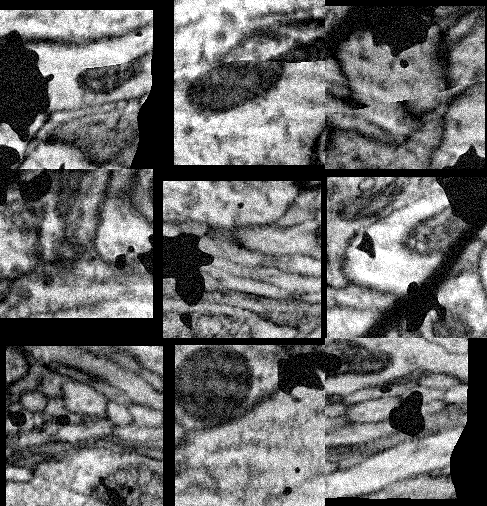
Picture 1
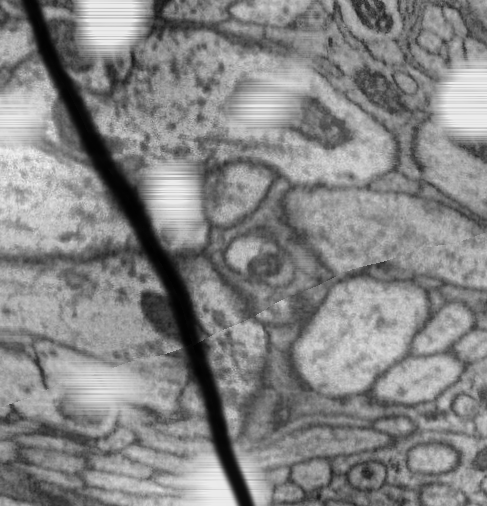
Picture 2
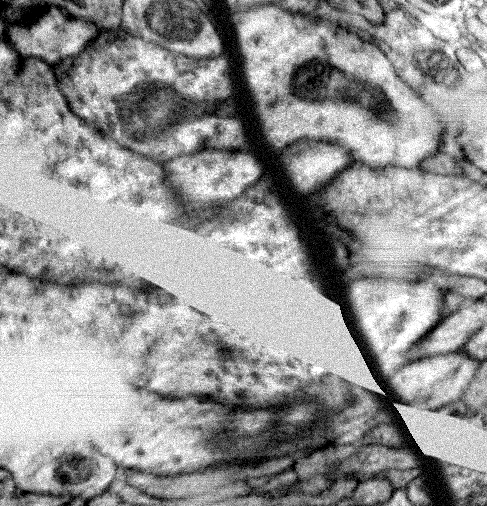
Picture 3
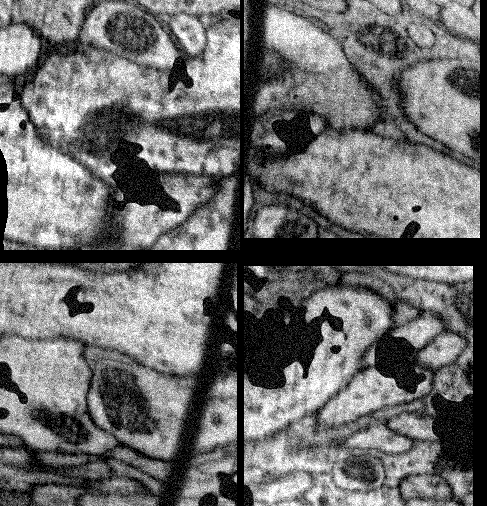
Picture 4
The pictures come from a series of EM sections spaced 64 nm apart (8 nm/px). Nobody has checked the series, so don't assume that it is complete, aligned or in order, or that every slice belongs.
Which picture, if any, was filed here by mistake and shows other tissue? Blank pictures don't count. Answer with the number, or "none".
none

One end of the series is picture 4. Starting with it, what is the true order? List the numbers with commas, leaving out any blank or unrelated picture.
4, 3, 2, 1

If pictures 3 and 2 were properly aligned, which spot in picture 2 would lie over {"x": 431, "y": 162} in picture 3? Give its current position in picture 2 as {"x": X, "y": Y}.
{"x": 368, "y": 177}

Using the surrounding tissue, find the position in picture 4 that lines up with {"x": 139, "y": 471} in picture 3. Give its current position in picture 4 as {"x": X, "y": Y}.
{"x": 147, "y": 446}

